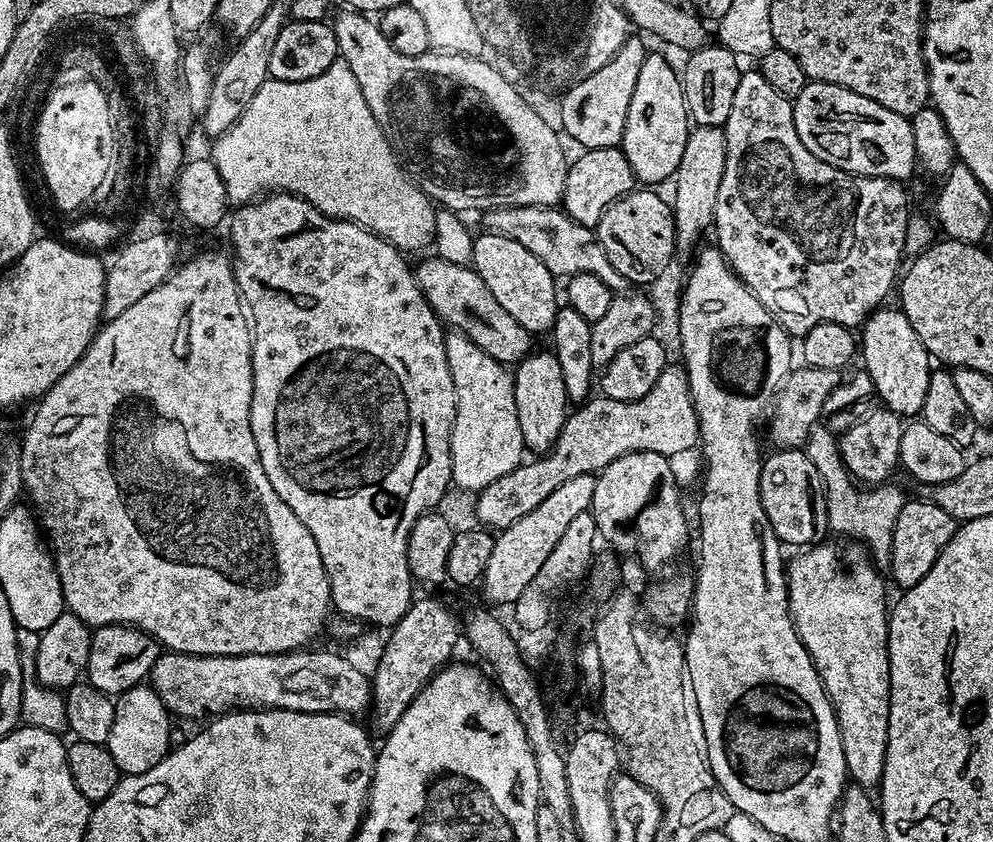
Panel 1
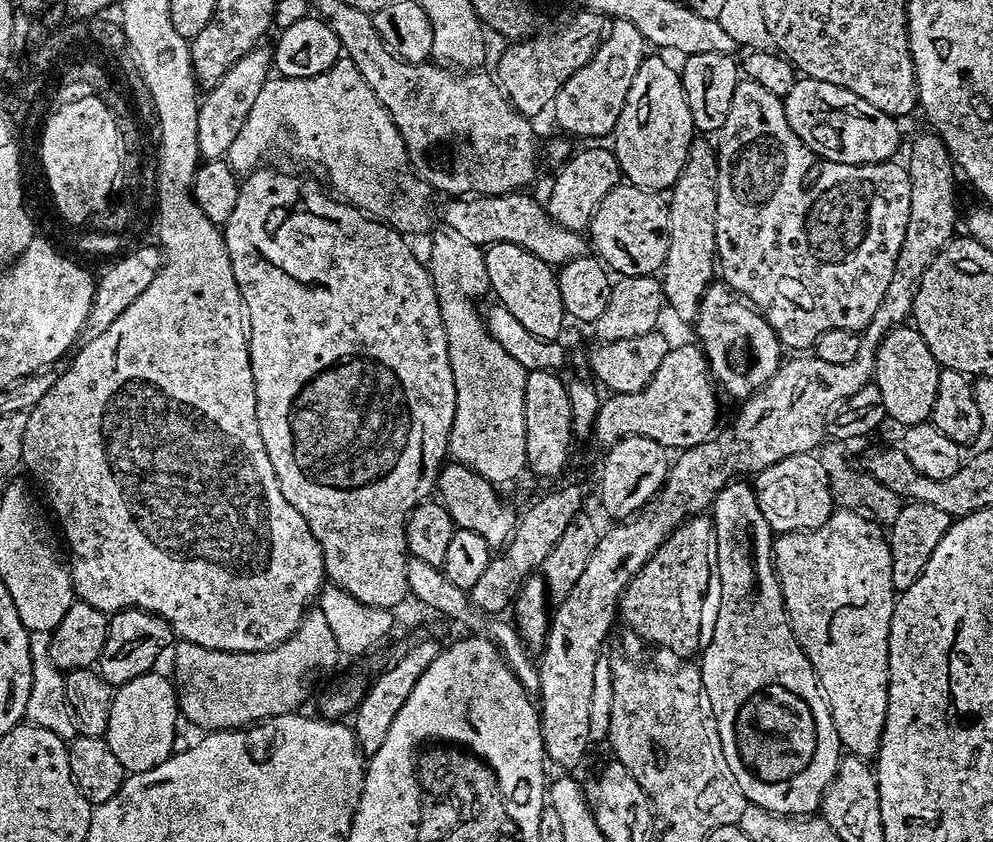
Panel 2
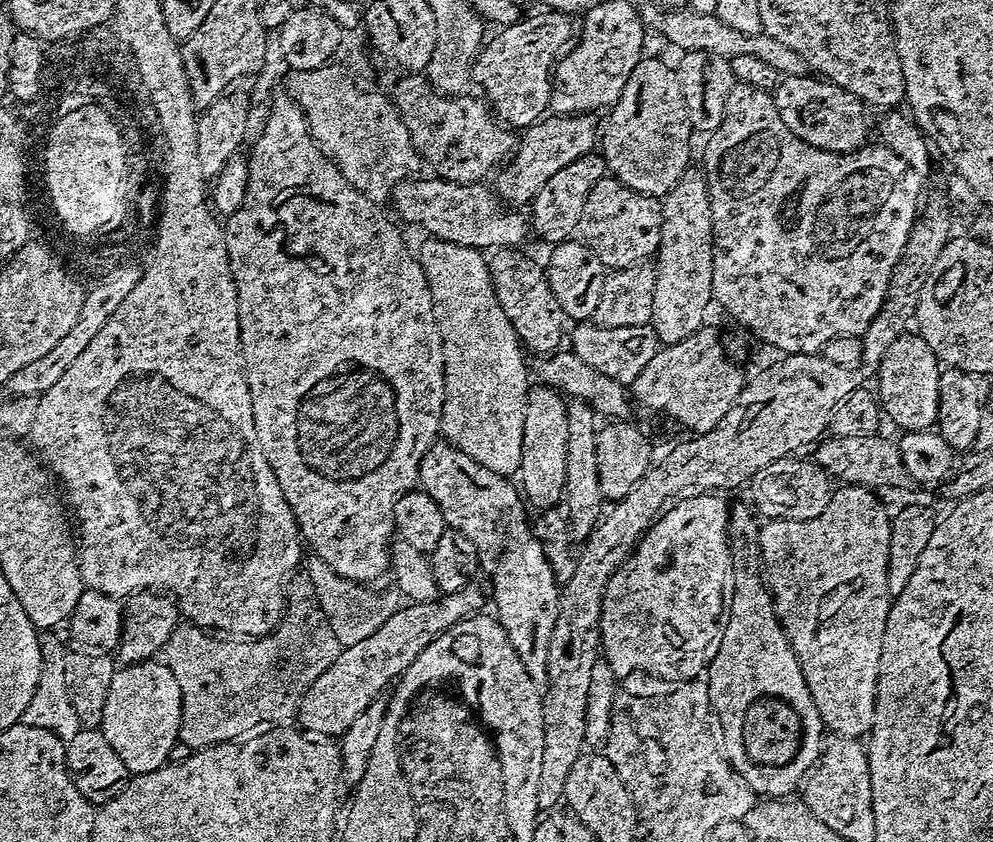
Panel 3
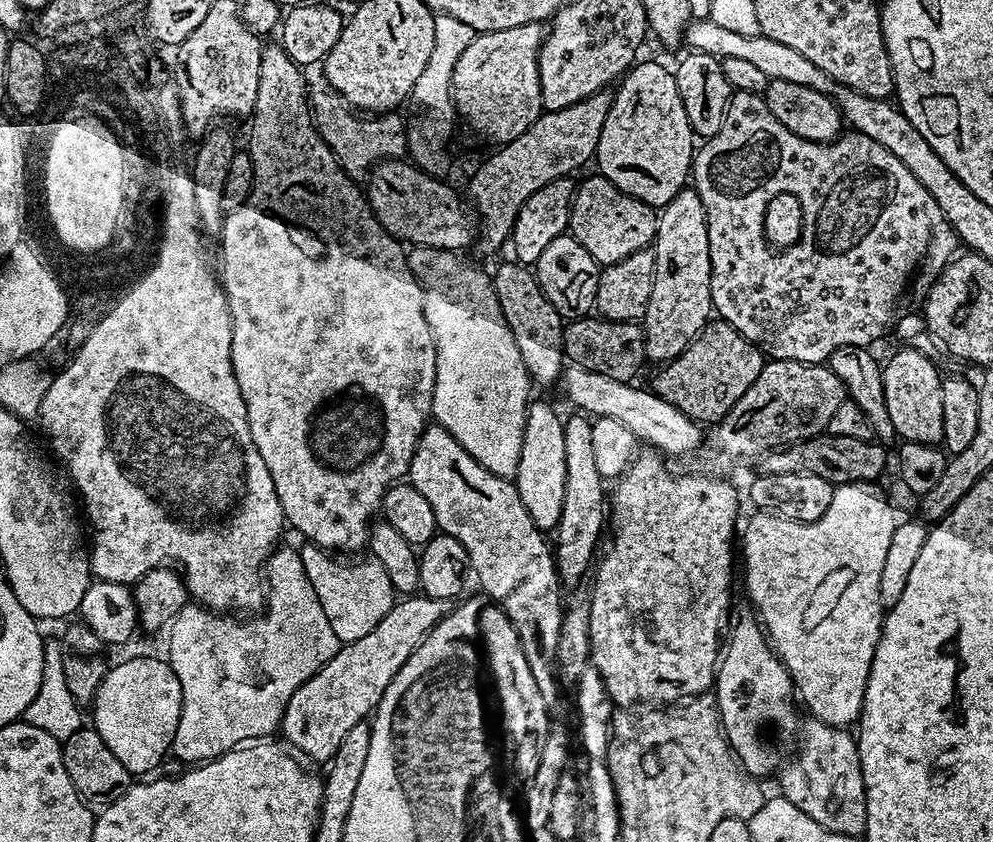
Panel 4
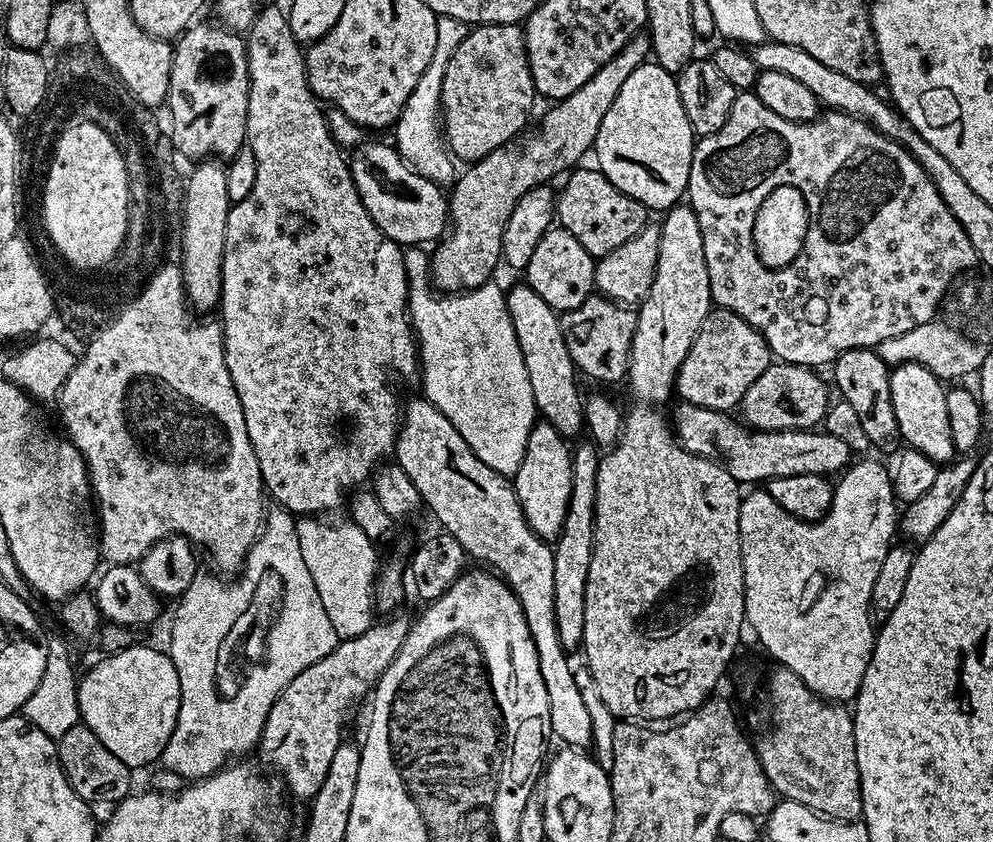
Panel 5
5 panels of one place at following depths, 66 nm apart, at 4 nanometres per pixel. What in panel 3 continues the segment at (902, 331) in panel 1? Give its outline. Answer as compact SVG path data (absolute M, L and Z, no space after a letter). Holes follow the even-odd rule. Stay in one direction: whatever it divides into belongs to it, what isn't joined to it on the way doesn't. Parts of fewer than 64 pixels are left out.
M901 334L897 340L890 342L890 350L886 350L878 369L878 403L883 415L888 415L904 432L929 431L935 425L938 414L938 378L941 371L940 361L919 334Z

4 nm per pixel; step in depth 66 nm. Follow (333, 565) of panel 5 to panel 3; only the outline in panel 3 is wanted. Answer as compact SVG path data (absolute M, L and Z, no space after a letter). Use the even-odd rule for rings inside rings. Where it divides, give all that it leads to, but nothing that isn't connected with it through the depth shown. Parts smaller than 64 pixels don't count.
M316 555L307 557L306 575L314 586L314 594L326 614L326 622L330 622L330 630L334 630L336 644L348 647L357 642L362 642L378 630L400 607L400 595L394 588L384 591L382 594L374 591L373 587L356 584L353 580L342 578L322 562L322 558Z

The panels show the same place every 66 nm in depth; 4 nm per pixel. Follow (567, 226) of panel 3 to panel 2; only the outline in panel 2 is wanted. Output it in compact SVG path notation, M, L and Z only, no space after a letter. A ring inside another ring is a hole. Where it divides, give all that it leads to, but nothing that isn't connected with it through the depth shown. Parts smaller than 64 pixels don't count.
M608 146L584 148L577 156L576 153L569 155L557 172L560 173L548 192L548 200L546 199L548 217L566 230L583 233L592 221L598 202L606 198L606 194L615 184L621 183L622 173L616 161L616 153Z

